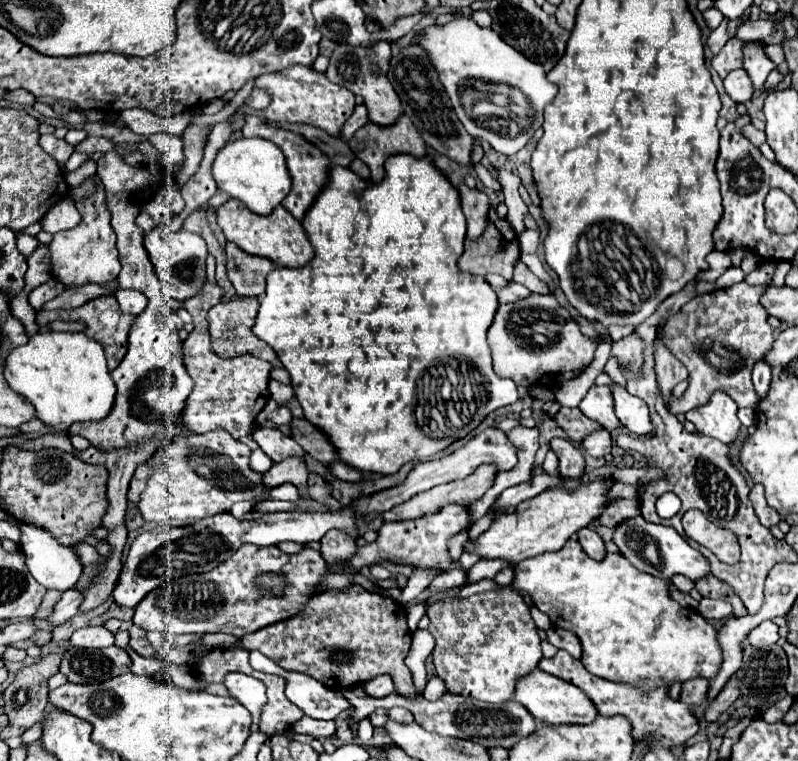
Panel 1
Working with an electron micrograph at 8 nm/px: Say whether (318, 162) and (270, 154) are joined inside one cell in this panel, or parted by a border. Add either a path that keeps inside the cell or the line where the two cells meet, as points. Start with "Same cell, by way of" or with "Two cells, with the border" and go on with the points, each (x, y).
Two cells, with the border (243, 136), (261, 137), (265, 138), (265, 140), (270, 140), (285, 155), (287, 170), (289, 171), (292, 184), (291, 191), (285, 196), (281, 205)

